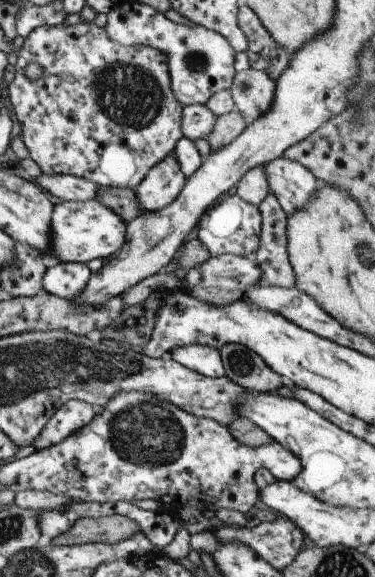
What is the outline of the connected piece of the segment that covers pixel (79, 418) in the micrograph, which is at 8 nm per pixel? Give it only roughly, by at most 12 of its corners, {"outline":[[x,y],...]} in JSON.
{"outline":[[71,400],[50,417],[35,451],[63,443],[94,421],[95,409]]}

